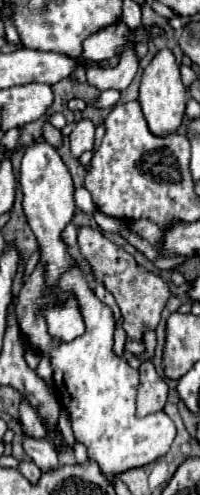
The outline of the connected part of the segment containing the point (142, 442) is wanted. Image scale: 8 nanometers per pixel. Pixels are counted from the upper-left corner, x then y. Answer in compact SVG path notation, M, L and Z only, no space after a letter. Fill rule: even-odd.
M41 262L35 266L29 280L25 280L21 288L19 306L17 306L17 324L27 340L27 346L37 354L49 356L53 368L55 396L69 414L75 440L85 444L87 456L99 464L105 476L117 478L119 474L131 468L141 468L165 456L175 440L175 424L165 412L155 412L145 418L135 416L139 372L133 370L123 358L115 356L113 310L95 296L81 268L75 266L71 268L71 272L63 272L63 276L59 278L59 288L63 288L63 292L75 292L75 296L79 296L79 310L83 312L83 322L85 322L83 336L71 342L61 342L49 336L47 322L43 320L43 312L39 312L39 306L35 306L37 302L45 304L47 298L49 304L55 304L55 292L51 292L45 286ZM27 304L33 304L33 308L27 308Z

